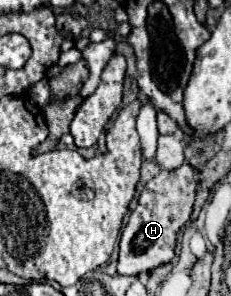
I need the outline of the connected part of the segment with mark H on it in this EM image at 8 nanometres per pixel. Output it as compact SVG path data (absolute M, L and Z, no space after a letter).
M183 163L173 171L161 171L153 177L139 195L137 207L133 209L123 233L117 271L119 275L139 275L143 271L153 271L169 263L175 255L177 231L187 223L195 201L197 181L193 179L193 167Z

